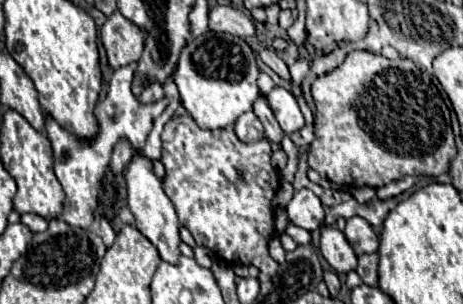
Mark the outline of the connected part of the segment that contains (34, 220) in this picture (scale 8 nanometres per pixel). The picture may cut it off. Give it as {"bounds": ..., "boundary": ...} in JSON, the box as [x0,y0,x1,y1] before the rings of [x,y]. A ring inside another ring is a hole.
{"bounds":[21,213,47,233],"boundary":[[[33,213],[21,215],[21,223],[27,225],[31,229],[31,233],[41,233],[41,231],[47,229],[47,219],[43,219],[39,215],[33,215]]]}

